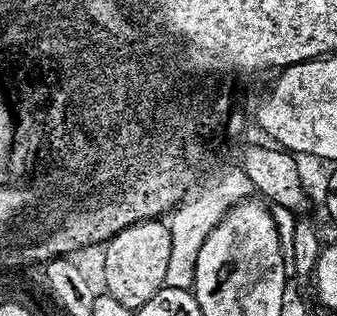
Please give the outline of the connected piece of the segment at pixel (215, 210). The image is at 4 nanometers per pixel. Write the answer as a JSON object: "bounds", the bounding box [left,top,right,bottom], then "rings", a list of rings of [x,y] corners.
{"bounds":[164,169,255,289],"rings":[[[241,169],[228,185],[224,185],[220,193],[216,193],[216,189],[209,189],[206,185],[203,187],[208,190],[208,193],[204,193],[204,197],[196,193],[187,198],[178,208],[174,209],[169,218],[171,251],[164,281],[167,288],[189,289],[195,284],[197,257],[202,243],[206,241],[206,236],[217,226],[217,223],[221,221],[233,205],[237,205],[240,201],[247,200],[255,194],[253,183],[250,182],[244,169]]]}

